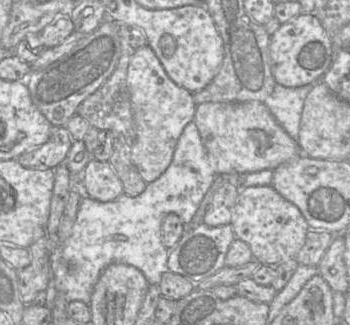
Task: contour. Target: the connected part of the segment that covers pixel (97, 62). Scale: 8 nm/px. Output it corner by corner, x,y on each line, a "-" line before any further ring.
106,18
60,59
30,72
25,82
33,103
53,126
65,126
78,106
110,77
120,56
119,24

